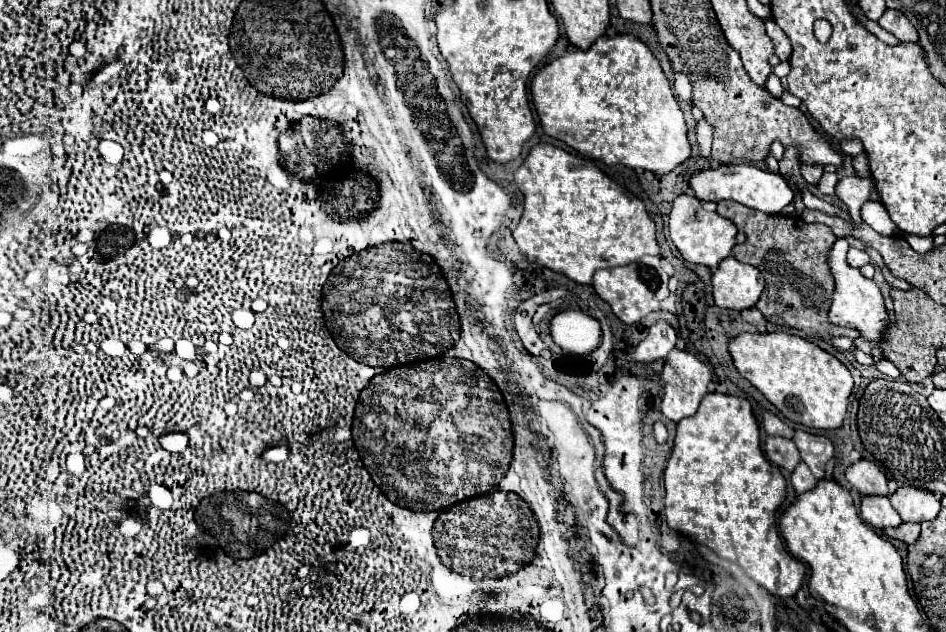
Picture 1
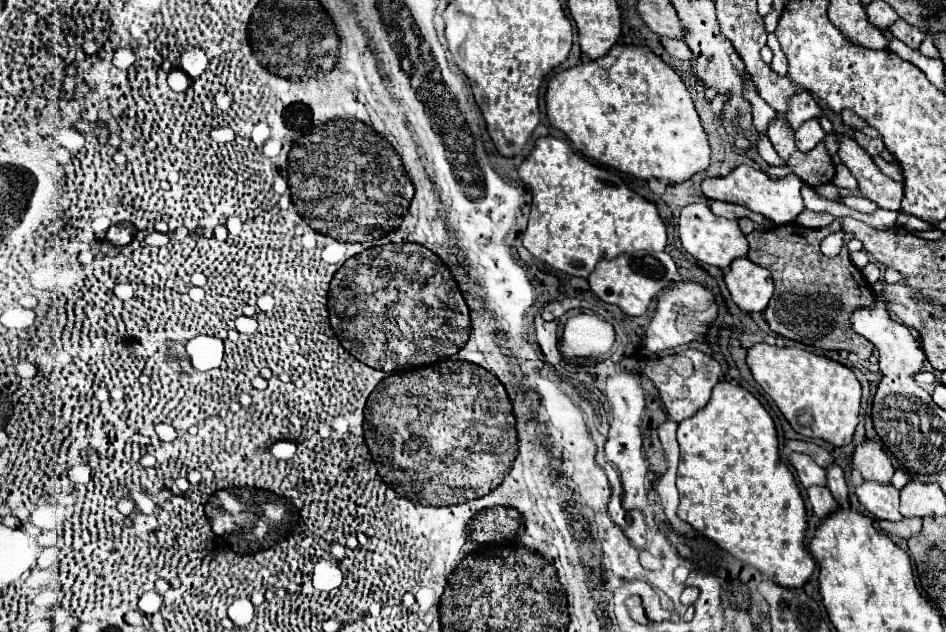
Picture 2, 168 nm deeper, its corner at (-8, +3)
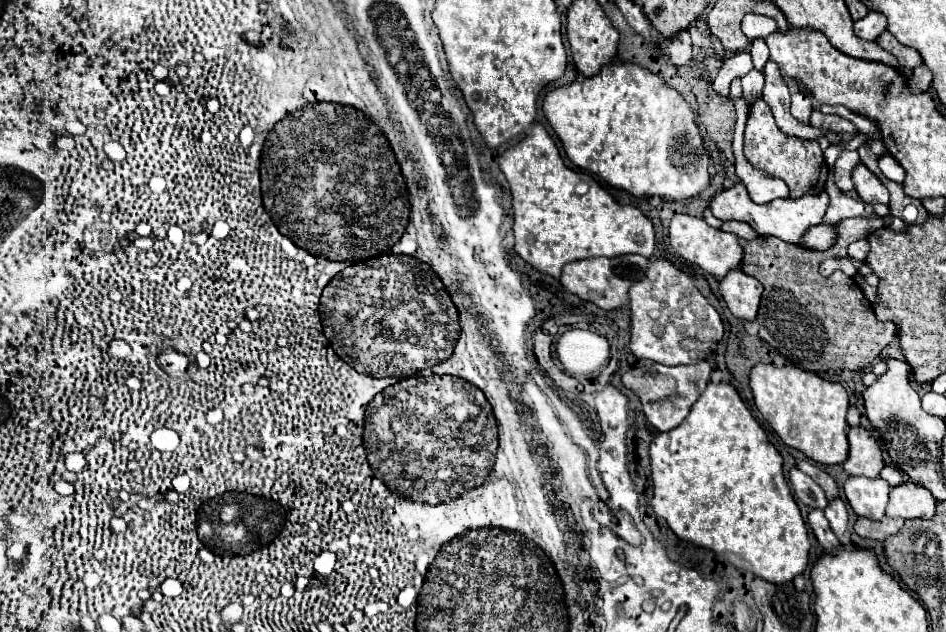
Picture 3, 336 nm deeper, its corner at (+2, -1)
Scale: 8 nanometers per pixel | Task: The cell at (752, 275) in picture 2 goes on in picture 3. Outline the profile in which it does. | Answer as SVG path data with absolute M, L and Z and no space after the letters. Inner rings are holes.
M735 268L729 270L727 276L719 282L719 292L735 318L755 320L763 294L759 280L743 274L741 268Z

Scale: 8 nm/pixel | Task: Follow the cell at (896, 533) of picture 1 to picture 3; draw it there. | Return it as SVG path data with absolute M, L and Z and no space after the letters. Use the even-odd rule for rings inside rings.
M859 518L855 522L855 532L863 538L873 538L873 540L887 540L895 532L903 528L903 518L883 518L883 520L869 520L869 518Z

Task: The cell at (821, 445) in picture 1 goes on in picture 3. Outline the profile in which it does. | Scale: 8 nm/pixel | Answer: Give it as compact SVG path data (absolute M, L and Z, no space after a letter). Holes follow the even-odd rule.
M835 498L827 504L825 508L825 516L831 524L831 530L837 534L841 544L851 544L851 540L847 538L847 510L841 498Z

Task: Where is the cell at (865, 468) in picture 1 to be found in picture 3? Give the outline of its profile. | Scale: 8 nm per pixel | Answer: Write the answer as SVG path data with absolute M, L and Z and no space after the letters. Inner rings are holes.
M849 428L849 458L843 462L843 470L849 476L877 478L885 462L877 440L865 428Z

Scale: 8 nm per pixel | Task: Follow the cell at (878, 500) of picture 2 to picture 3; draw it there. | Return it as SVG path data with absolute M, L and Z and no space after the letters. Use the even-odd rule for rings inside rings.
M851 476L845 486L845 496L857 516L881 520L889 500L891 486L883 478L855 478Z

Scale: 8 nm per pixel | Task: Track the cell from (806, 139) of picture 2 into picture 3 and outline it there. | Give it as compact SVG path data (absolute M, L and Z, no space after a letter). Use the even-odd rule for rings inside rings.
M795 94L791 96L791 114L801 122L801 124L809 124L809 114L813 110L813 100L809 94Z

